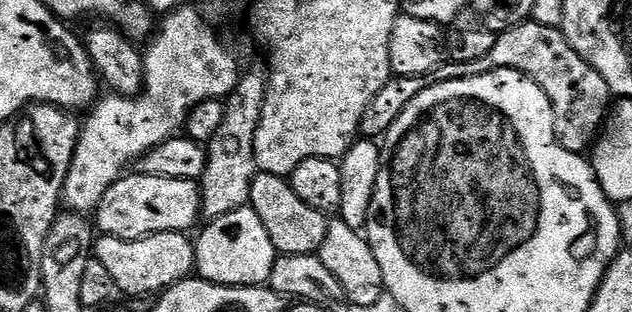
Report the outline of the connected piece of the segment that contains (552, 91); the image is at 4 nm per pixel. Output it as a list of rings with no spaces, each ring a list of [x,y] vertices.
[[[532,19],[520,25],[503,29],[496,39],[496,47],[484,55],[484,59],[476,59],[472,63],[460,63],[447,60],[440,67],[428,71],[424,75],[411,77],[391,76],[387,85],[368,103],[368,111],[364,111],[364,119],[360,119],[359,134],[366,139],[381,139],[387,131],[400,119],[404,107],[420,95],[420,91],[428,91],[428,87],[436,87],[436,83],[444,83],[452,79],[468,79],[491,73],[493,69],[515,69],[520,71],[544,95],[548,95],[548,103],[552,103],[554,112],[554,131],[558,134],[558,142],[570,153],[585,154],[595,144],[601,134],[606,118],[612,109],[612,94],[608,83],[585,59],[573,49],[561,28],[544,27]]]

